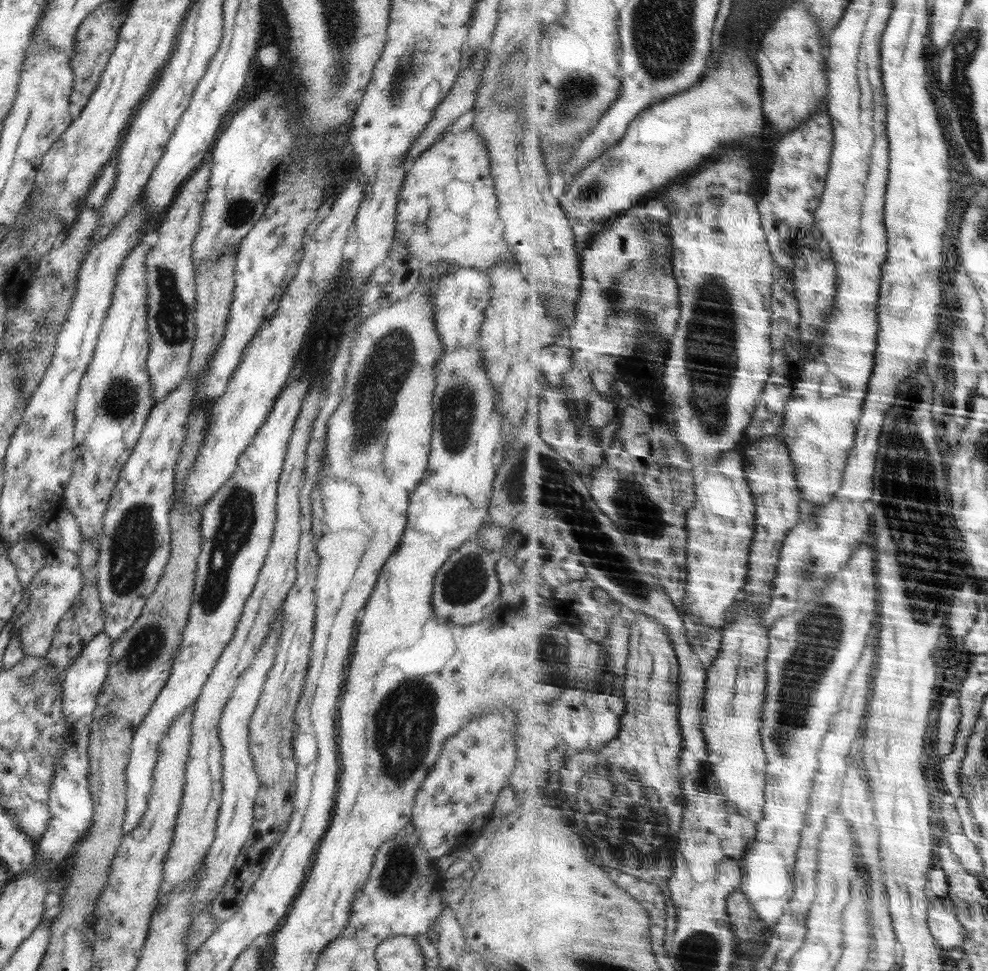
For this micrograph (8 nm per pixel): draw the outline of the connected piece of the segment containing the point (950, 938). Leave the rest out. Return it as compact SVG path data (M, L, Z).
M932 897L930 926L936 940L945 950L963 946L968 938L969 932L965 924L962 924L956 912L950 912L946 908L944 897Z

